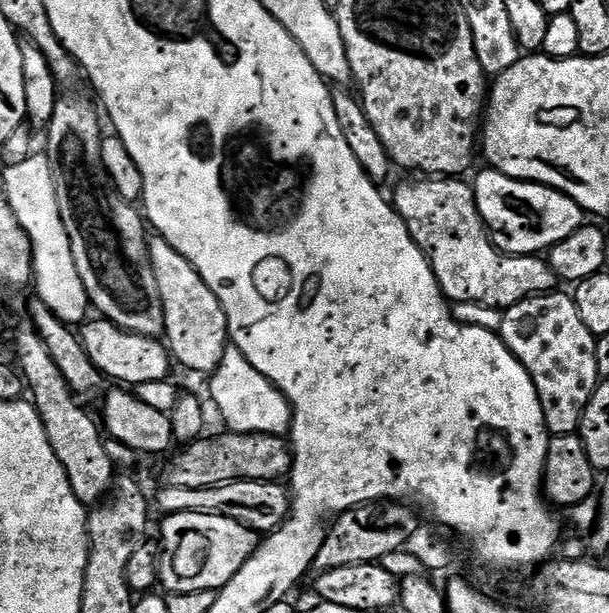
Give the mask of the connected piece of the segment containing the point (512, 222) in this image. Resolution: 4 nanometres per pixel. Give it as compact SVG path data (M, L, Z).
M490 167L484 170L484 173L473 181L475 206L487 225L491 242L502 253L510 253L516 257L542 254L561 243L561 239L569 239L573 231L585 224L582 207L561 191L534 181L518 181L506 177Z

